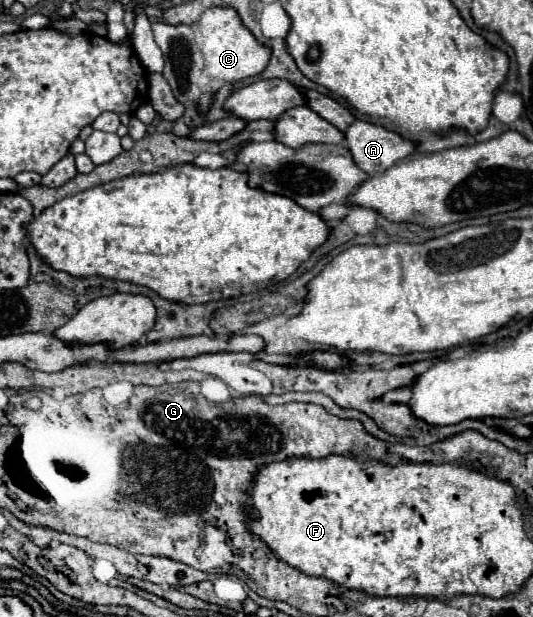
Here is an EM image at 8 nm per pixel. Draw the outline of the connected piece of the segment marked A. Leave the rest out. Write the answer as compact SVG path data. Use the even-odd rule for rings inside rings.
M355 120L349 130L345 130L345 140L353 162L365 174L381 174L393 166L395 160L409 158L415 152L413 142L363 120Z

